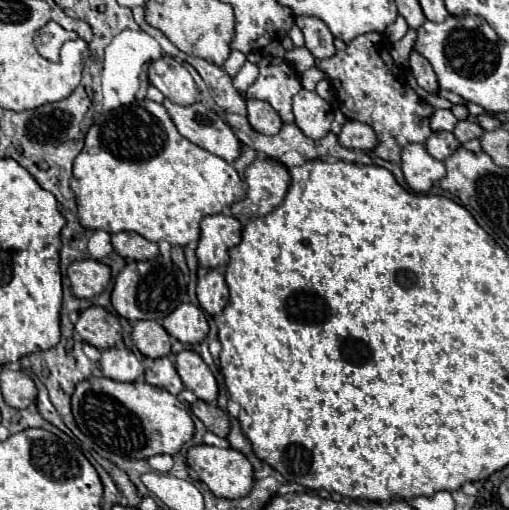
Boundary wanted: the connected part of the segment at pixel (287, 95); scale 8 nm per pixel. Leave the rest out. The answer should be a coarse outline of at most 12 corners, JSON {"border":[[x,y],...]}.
{"border":[[284,58],[258,62],[246,98],[268,102],[284,124],[294,122],[292,96],[302,88]]}

